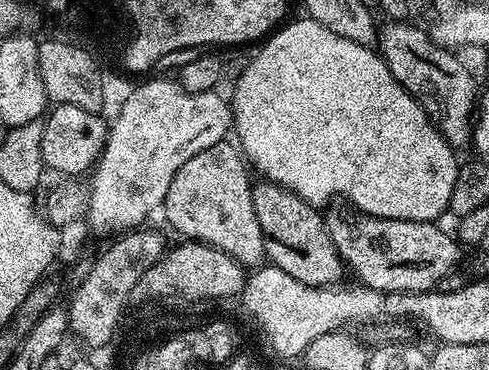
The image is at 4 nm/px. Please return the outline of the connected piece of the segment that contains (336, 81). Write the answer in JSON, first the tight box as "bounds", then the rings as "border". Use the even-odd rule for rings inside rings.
{"bounds":[228,16,460,222],"border":[[[302,16],[299,22],[289,22],[287,21],[281,28],[275,29],[257,47],[257,49],[259,48],[258,55],[254,54],[251,57],[248,66],[232,83],[234,95],[229,95],[228,98],[232,115],[232,130],[235,135],[238,133],[239,139],[237,138],[237,141],[240,143],[240,149],[245,161],[253,169],[255,166],[262,173],[261,177],[265,181],[274,182],[277,186],[283,186],[284,189],[291,190],[293,194],[303,198],[305,202],[310,202],[313,206],[319,208],[325,207],[327,203],[334,200],[329,200],[329,198],[334,198],[337,194],[343,194],[346,197],[343,199],[353,206],[355,210],[360,210],[363,214],[380,216],[381,218],[434,222],[438,220],[442,213],[445,215],[450,209],[452,184],[456,184],[460,158],[454,155],[457,154],[455,147],[447,142],[439,128],[426,114],[424,108],[397,82],[396,77],[392,76],[388,64],[378,50],[356,44],[344,36],[336,36],[336,32],[328,32],[328,28],[324,28],[324,24],[315,22],[309,16]]]}

